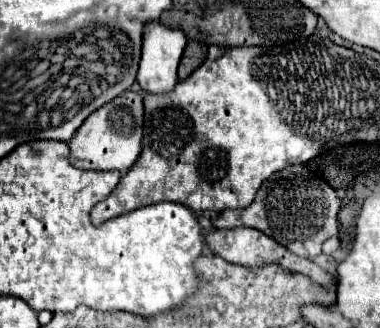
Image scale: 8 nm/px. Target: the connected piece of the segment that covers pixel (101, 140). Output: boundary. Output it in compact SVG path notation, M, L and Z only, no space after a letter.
M134 91L118 95L114 101L96 109L68 141L70 163L78 169L110 171L116 169L122 175L138 161L142 153L142 127L144 127L144 97Z

